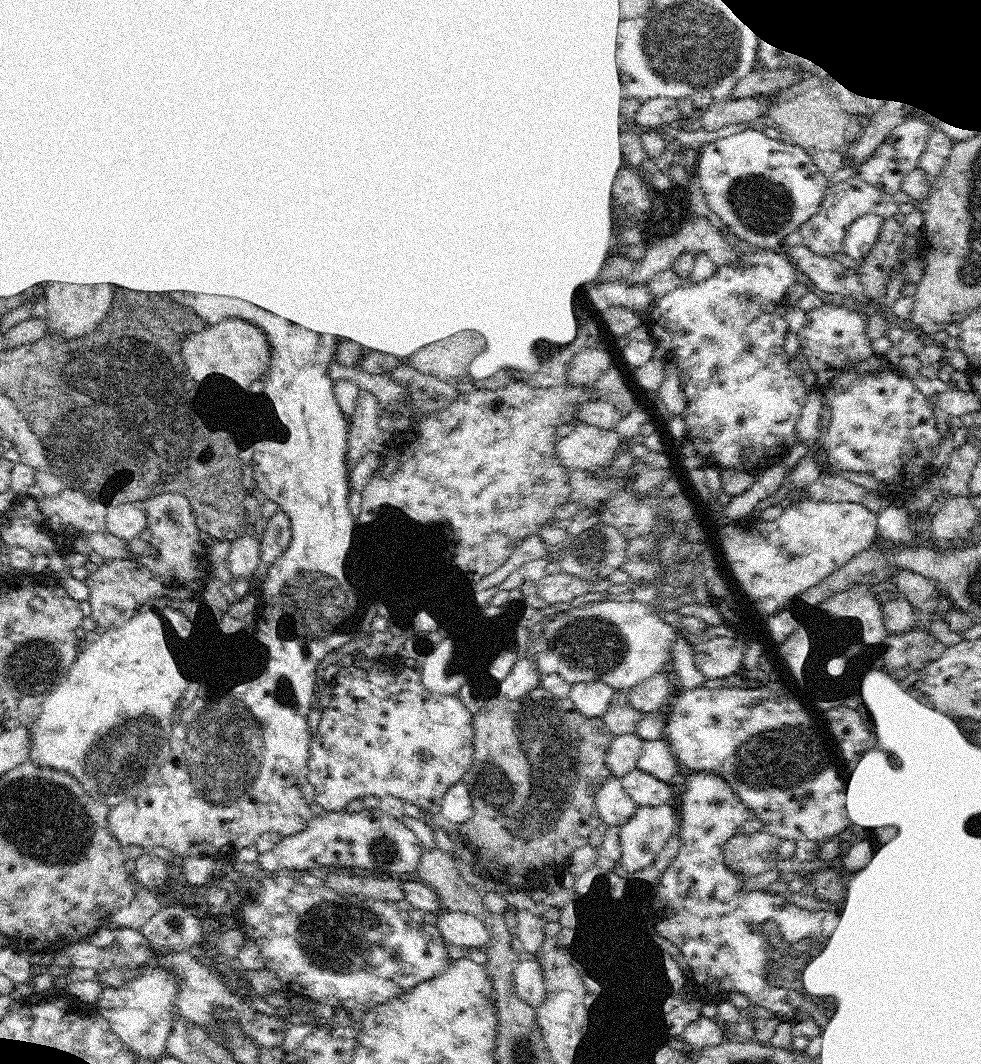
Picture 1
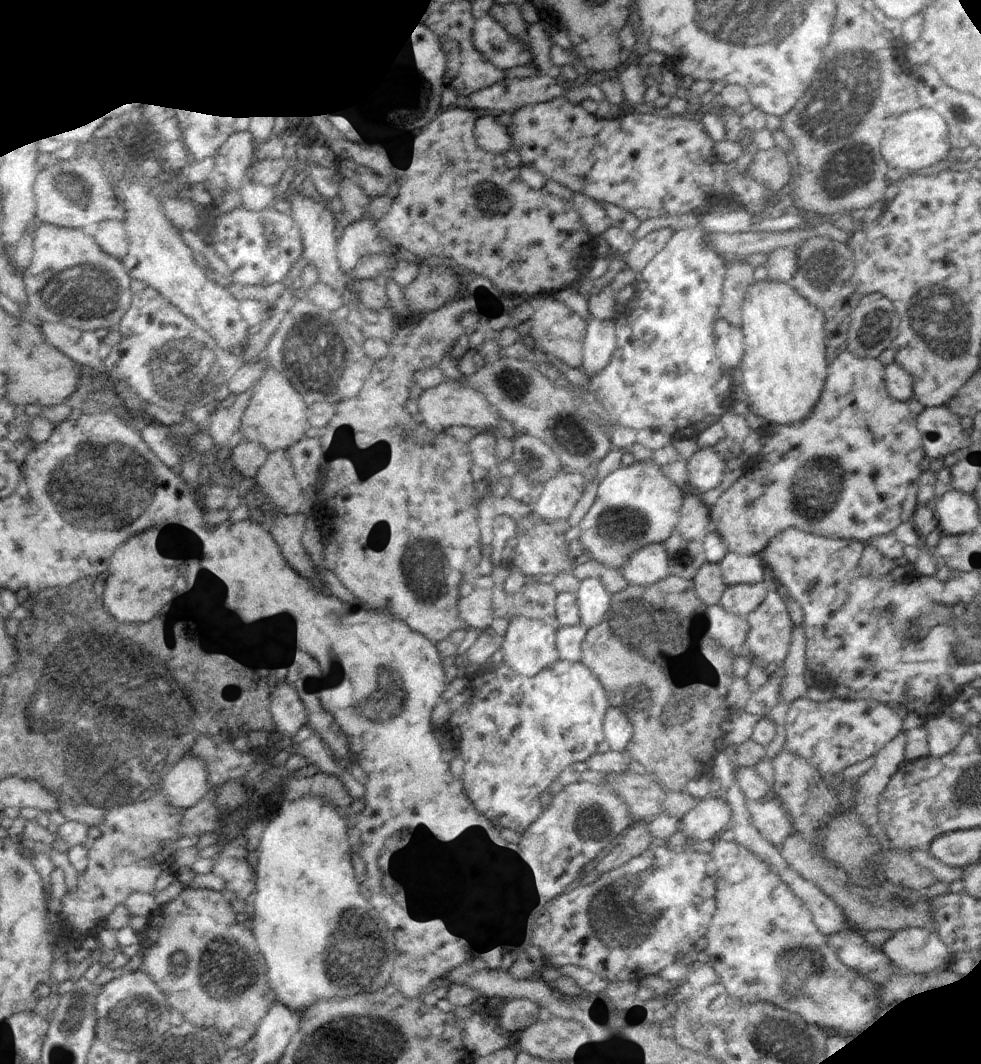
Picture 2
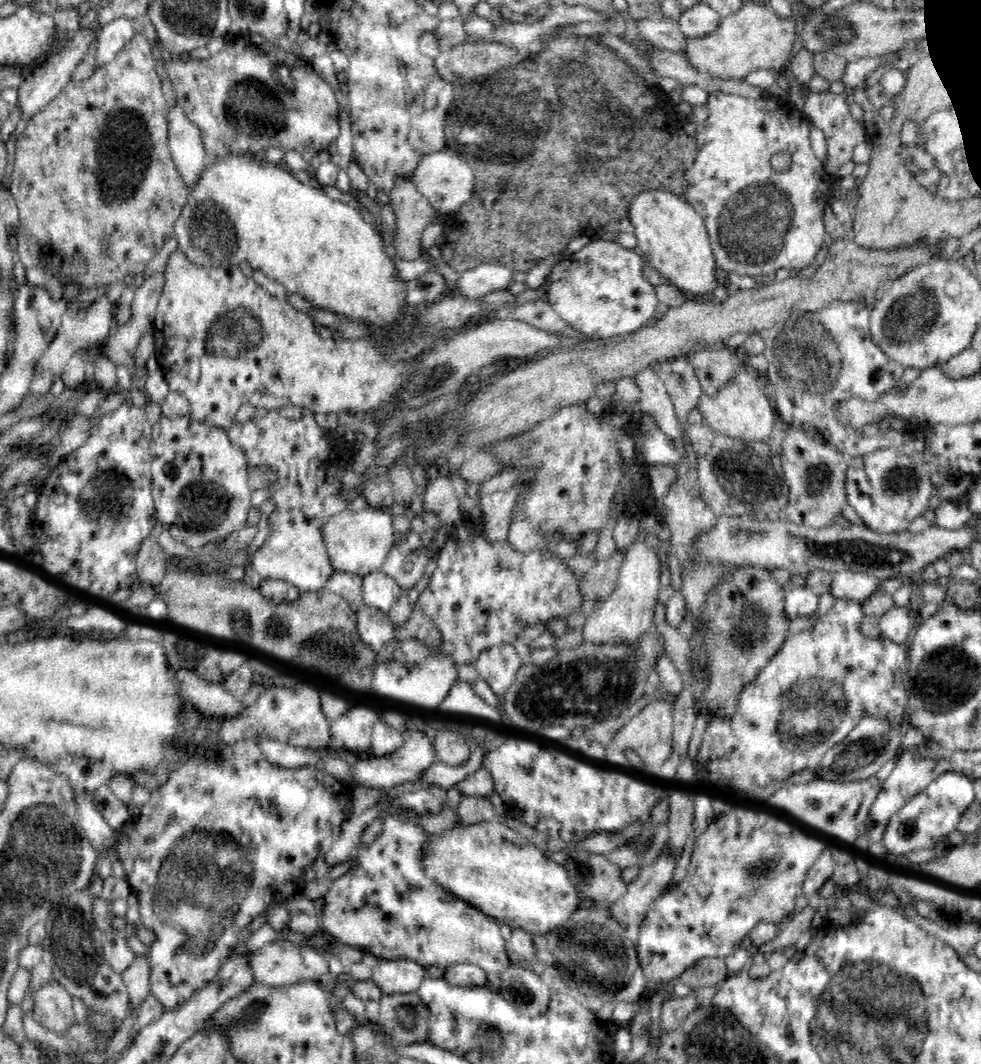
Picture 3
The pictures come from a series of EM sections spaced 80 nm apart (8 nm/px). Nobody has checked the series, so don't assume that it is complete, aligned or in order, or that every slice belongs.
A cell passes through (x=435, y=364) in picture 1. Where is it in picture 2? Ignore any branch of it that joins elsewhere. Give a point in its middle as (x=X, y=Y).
(x=276, y=418)

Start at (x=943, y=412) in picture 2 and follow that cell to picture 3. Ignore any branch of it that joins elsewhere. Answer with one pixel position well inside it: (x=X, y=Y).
(x=399, y=975)

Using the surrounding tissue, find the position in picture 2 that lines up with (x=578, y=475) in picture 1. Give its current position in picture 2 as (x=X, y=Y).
(x=456, y=426)

